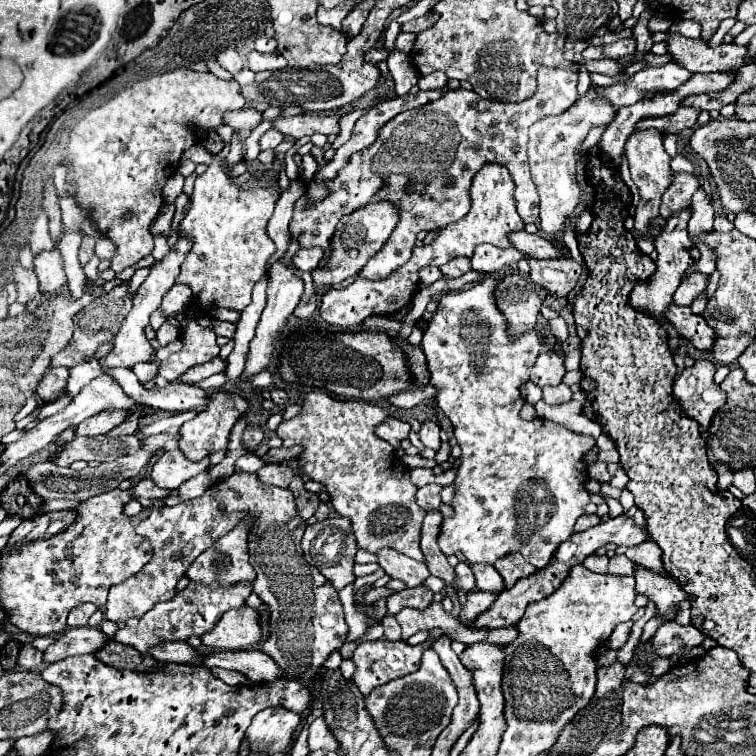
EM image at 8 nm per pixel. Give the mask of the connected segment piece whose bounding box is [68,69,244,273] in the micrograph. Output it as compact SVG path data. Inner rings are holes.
M174 69L140 79L120 91L114 99L80 119L70 135L68 155L74 157L74 183L80 187L80 207L96 221L98 231L114 243L116 255L110 267L116 273L152 253L150 223L160 213L162 187L176 171L182 151L196 143L194 133L178 131L178 121L172 123L156 117L162 115L162 107L168 109L174 105L186 119L188 129L190 123L216 129L222 125L224 109L242 109L244 97L236 79L224 81L212 73ZM126 213L130 213L128 219Z

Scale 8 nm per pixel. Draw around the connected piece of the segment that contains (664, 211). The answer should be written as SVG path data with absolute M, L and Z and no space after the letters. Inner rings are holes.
M676 173L674 181L670 183L670 189L666 189L666 193L662 195L660 217L668 219L670 213L690 207L690 199L698 187L700 183L692 173Z

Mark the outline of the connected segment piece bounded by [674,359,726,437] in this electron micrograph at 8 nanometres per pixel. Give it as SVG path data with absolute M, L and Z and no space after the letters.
M700 359L692 369L684 369L674 383L674 399L680 403L682 413L702 427L704 437L708 437L714 411L726 403L726 393L714 385L714 373L716 365Z

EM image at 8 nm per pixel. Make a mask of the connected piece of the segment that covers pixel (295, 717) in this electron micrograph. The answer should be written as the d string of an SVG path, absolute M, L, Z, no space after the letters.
M268 707L260 711L246 731L250 749L260 749L266 751L268 755L290 749L292 747L290 737L298 723L300 715L282 707Z

